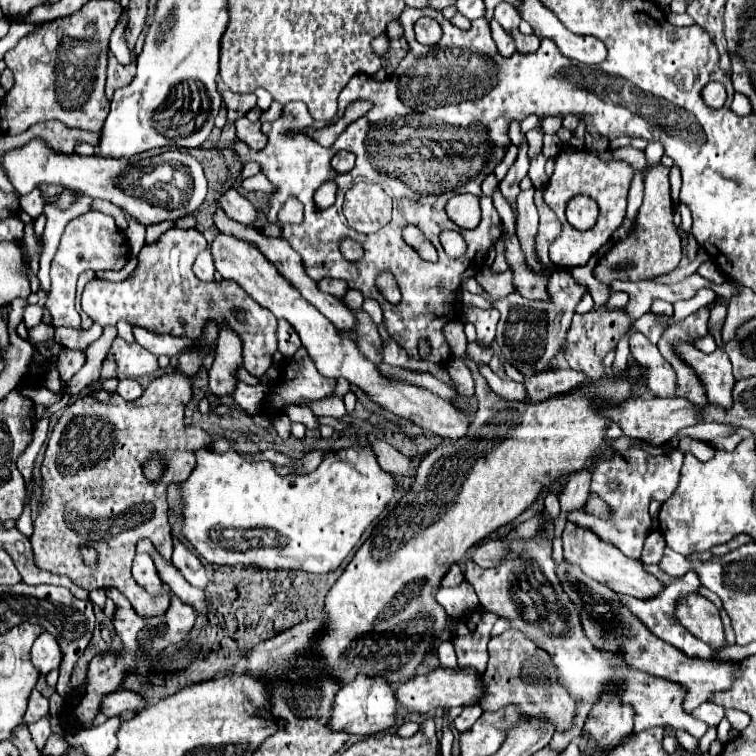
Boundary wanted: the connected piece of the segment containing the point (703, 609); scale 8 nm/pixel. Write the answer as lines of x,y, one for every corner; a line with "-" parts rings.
689,593
689,597
677,601
675,619
713,649
719,649
725,643
719,609
699,593

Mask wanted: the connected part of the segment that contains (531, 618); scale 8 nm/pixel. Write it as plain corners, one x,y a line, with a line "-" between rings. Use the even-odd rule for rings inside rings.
533,537
525,543
513,543
513,551
517,555
511,555
507,561
491,569
483,569
477,563
469,561
465,579
473,585
481,607
485,607
487,611
497,611
499,617
509,617
513,627
519,627
531,641
535,641
537,647
545,649
551,655
557,667
557,679
567,687
573,699
581,703
581,707
577,709
573,729
565,733
555,733
549,743
551,749
563,753
563,749
567,749
567,745
579,737
585,717
589,715
591,703
597,701
599,693
603,691
603,685
607,683
623,685
625,703
631,703
635,707
635,733
651,729
655,725
671,725
675,729
689,731
697,739
703,737
703,733
707,731
707,723
695,719
691,713
683,709
683,701
687,695
685,687
628,666
623,654
613,655
593,647
591,639
583,631
575,603
567,597
567,593
561,587
561,581
555,575
555,561
551,559
549,539
541,543
-
519,551
525,553
521,555

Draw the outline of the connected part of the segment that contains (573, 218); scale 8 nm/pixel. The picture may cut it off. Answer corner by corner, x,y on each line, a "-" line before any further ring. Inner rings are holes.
577,195
567,203
567,221
575,227
575,229
591,229
597,223
597,203
593,203
593,199
585,197
585,195

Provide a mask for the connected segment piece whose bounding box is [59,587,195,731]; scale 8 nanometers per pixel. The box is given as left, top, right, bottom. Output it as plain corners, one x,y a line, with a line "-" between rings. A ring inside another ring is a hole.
107,587
105,593
115,603
113,627
121,639
121,651
105,651
105,653
99,653
91,659
91,663
87,667
87,691
85,691
85,695
79,699
79,703
65,705
65,709
59,715
59,721
67,731
79,729
79,727
91,727
97,713
101,711
103,697
113,693
113,691
123,689
125,677
129,675
129,671
133,671
133,667
137,667
139,661
147,661
155,653
161,653
165,647
169,647
177,641
183,641
195,623
195,611
187,603
181,603
181,599
173,591
169,591
169,601
171,601
169,609
163,615
155,615
155,617
137,615
137,611
133,611
133,605
121,595
121,591
117,591
113,587

